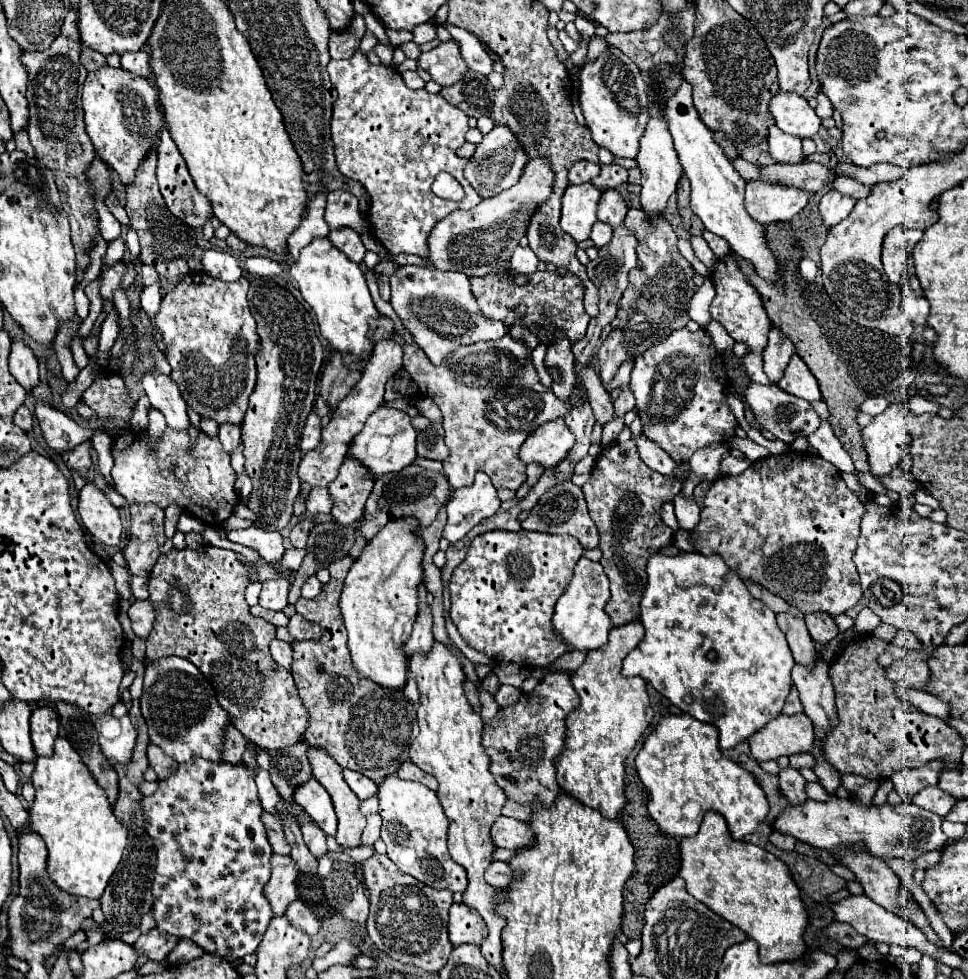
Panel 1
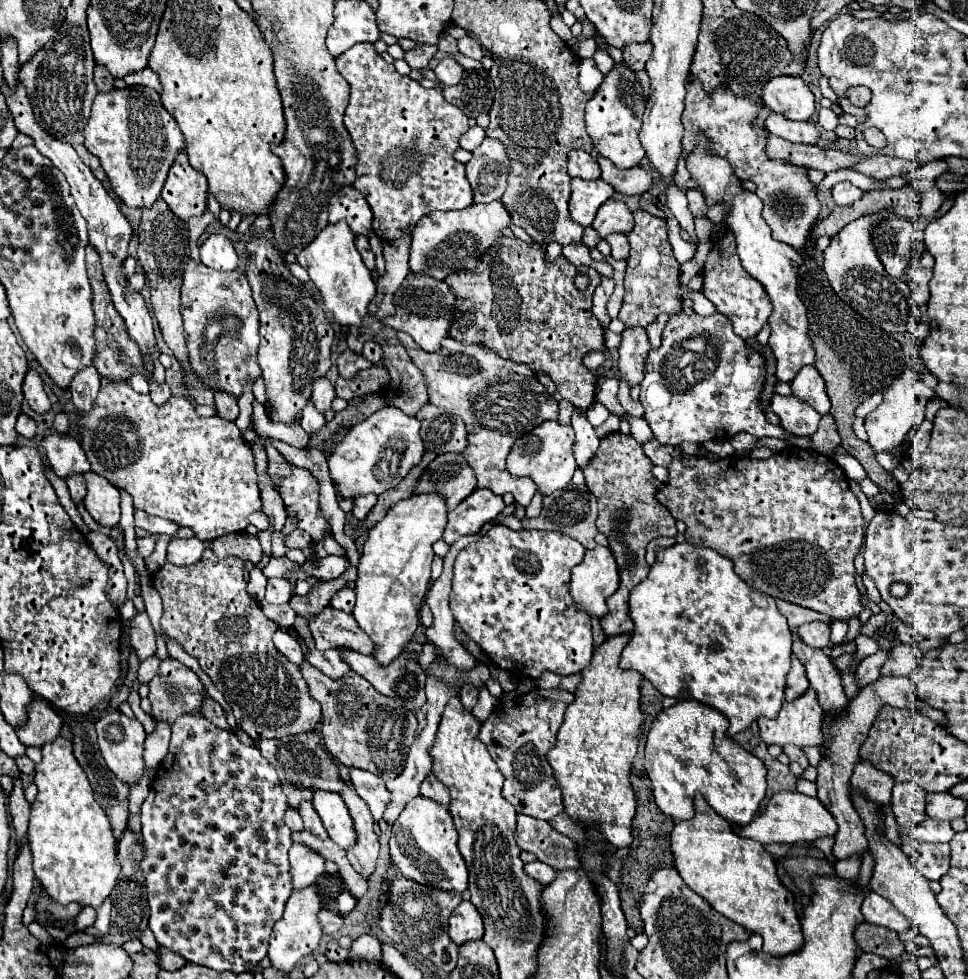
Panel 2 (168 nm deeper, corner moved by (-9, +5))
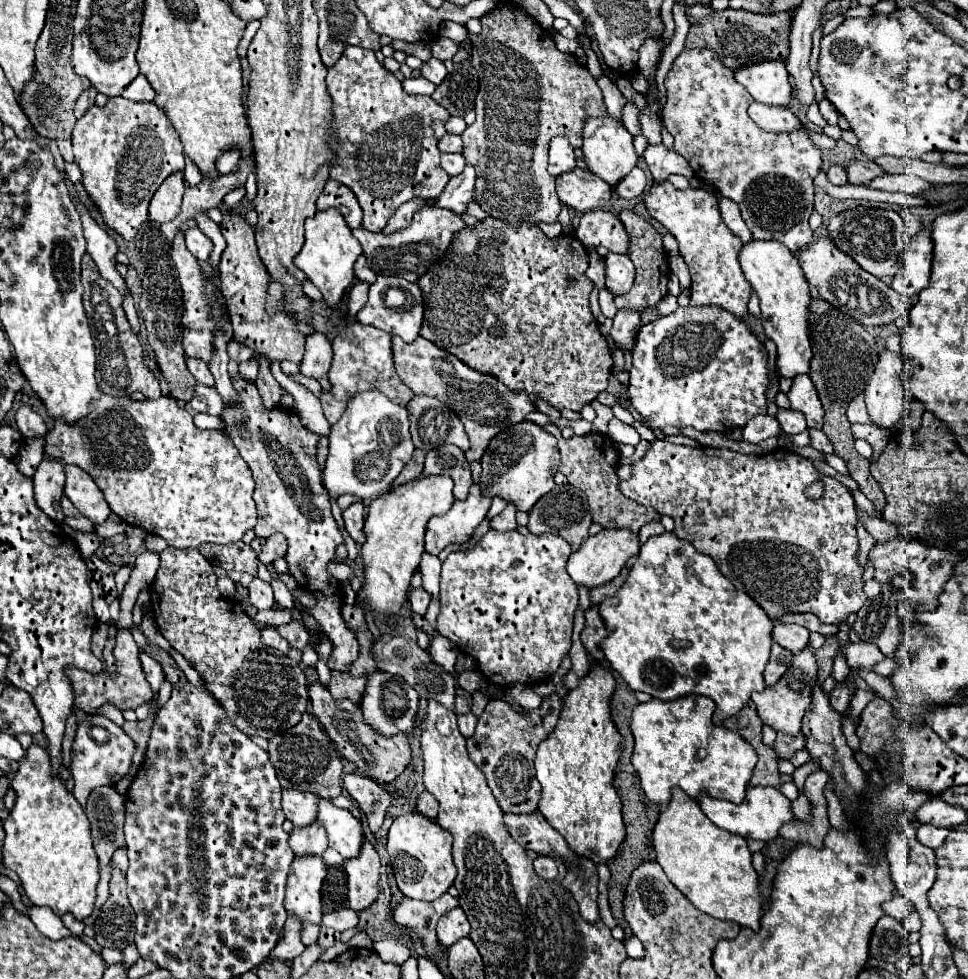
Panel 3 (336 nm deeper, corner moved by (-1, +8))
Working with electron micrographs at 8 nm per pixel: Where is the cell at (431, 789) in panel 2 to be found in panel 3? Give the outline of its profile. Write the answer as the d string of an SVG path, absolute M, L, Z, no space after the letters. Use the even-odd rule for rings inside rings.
M423 792L417 800L417 812L429 820L435 820L437 818L437 800L429 792Z

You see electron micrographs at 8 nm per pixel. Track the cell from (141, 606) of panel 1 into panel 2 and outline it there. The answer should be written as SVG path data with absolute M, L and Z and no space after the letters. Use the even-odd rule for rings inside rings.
M137 613L135 619L131 619L131 645L135 647L141 661L155 653L155 637L157 635L147 613Z

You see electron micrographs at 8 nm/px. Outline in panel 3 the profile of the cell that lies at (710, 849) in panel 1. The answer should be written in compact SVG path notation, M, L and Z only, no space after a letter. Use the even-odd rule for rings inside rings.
M681 788L671 790L671 802L663 806L659 812L659 820L653 828L653 850L657 854L657 862L661 864L667 878L673 882L675 888L679 888L697 910L719 918L719 920L731 920L739 926L747 926L751 930L759 930L761 916L763 916L763 900L759 896L757 888L757 872L751 866L751 852L747 848L747 842L731 832L725 832L717 828L699 808L695 798L687 796Z

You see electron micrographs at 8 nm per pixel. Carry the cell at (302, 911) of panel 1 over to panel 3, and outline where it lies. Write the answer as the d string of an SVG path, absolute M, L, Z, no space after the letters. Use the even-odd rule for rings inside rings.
M341 908L323 916L323 926L329 926L337 932L345 932L349 928L355 928L357 924L359 924L359 916L351 908Z

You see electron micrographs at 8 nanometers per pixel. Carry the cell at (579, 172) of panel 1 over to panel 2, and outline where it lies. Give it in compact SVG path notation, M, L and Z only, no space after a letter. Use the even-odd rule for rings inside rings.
M571 151L569 153L569 175L583 179L599 179L601 167L587 151Z

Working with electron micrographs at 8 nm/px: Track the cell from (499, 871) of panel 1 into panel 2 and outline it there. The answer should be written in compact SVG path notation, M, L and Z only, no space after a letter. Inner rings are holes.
M533 861L533 863L525 863L525 873L529 877L533 877L535 881L539 881L541 885L547 885L551 879L555 879L555 871L553 867L541 863L541 861Z

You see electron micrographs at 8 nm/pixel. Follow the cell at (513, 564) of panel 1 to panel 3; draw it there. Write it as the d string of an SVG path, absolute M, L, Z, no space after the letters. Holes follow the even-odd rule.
M489 530L475 548L449 554L441 568L439 634L471 654L483 676L499 688L509 688L517 682L533 686L541 680L549 680L571 648L573 614L579 606L577 586L567 578L565 570L569 554L569 544L555 534L523 536L519 532L495 530Z

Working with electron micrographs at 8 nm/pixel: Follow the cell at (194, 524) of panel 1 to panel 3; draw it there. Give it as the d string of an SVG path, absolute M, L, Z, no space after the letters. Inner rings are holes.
M43 460L33 476L35 486L35 504L51 518L53 522L63 522L63 510L61 510L61 496L63 496L63 484L65 484L65 472L63 462L59 460Z

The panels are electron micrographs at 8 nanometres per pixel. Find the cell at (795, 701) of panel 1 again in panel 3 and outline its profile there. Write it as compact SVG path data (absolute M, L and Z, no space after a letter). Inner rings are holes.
M777 642L771 644L771 656L769 656L769 662L765 666L765 686L773 686L777 682L777 678L781 678L781 674L785 674L785 670L789 668L789 662L791 662L791 652L787 652L785 648L777 646Z

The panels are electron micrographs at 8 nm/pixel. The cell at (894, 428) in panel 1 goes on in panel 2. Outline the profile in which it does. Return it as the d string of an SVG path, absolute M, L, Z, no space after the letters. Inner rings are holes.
M907 369L901 377L897 377L891 383L891 387L885 391L883 403L873 413L869 413L869 417L865 419L865 429L869 435L867 441L871 443L871 447L875 451L889 453L889 451L897 449L899 445L903 445L907 435L911 433L911 429L919 427L921 421L925 419L925 403L933 397L935 397L933 389L929 389L923 381L919 381L913 371Z

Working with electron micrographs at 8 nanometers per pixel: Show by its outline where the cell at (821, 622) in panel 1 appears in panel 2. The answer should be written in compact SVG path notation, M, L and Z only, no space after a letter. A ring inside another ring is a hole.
M811 621L811 623L803 623L797 627L799 637L817 649L827 649L829 647L829 635L831 635L831 627L825 621Z

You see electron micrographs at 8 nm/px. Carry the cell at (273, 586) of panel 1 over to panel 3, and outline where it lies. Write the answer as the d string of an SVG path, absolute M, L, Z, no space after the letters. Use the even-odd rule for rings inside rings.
M253 578L253 582L247 586L247 590L249 590L249 602L257 610L267 610L267 608L275 606L271 584L267 584L267 582L259 580L259 578Z

